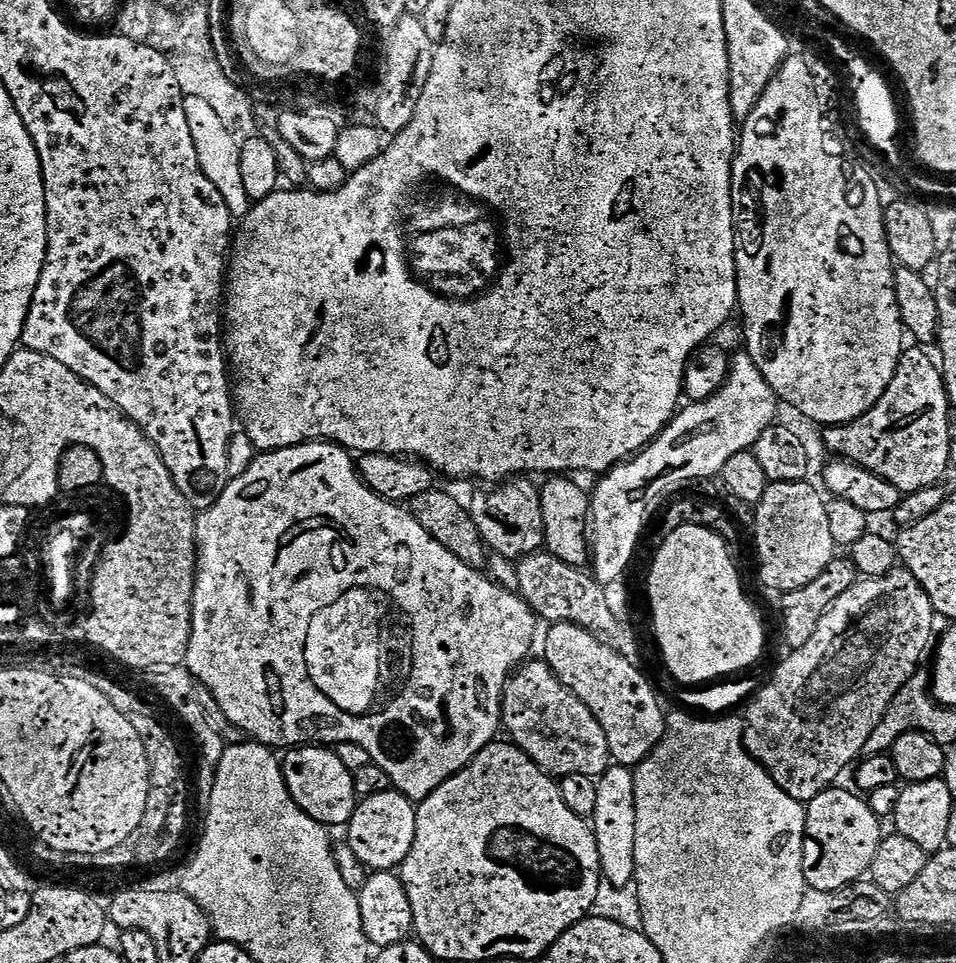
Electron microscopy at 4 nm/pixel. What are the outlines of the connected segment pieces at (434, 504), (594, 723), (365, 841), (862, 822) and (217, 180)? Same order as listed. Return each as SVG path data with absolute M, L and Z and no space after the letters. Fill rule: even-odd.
M433 488L411 499L408 502L408 510L419 525L460 562L483 573L488 580L501 587L515 585L516 564L484 543L483 533L480 533L477 524L473 521L471 511L466 506L464 508L454 497L440 491L439 488Z
M529 659L508 677L502 701L502 728L505 733L508 731L507 739L511 743L553 778L570 774L599 778L610 767L606 738L602 726L598 726L598 718L558 682L543 659Z
M389 790L360 800L352 821L346 825L346 842L369 870L396 870L416 841L416 808L401 792Z
M840 787L827 788L806 804L804 882L816 894L840 892L855 884L871 869L882 839L882 820L874 814L869 801L855 791L847 792Z
M185 96L183 110L186 113L186 122L190 129L190 136L194 141L200 169L211 184L222 194L231 216L234 220L243 220L248 216L252 201L246 194L246 188L241 176L241 152L238 140L234 140L228 130L227 121L214 112L210 103L197 96Z

